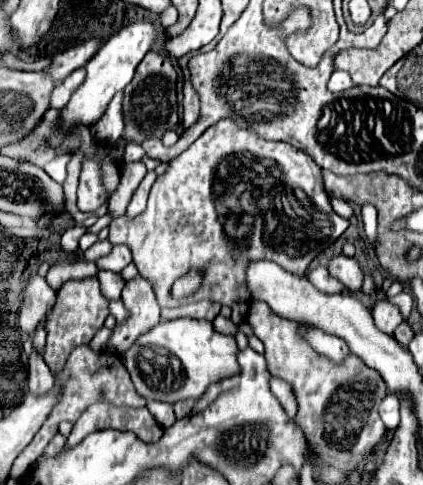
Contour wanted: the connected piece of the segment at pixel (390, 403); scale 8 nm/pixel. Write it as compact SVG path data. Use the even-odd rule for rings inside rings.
M392 393L386 395L386 399L380 405L380 417L382 417L386 429L394 431L398 427L398 423L400 423L400 401L396 395L392 395Z

